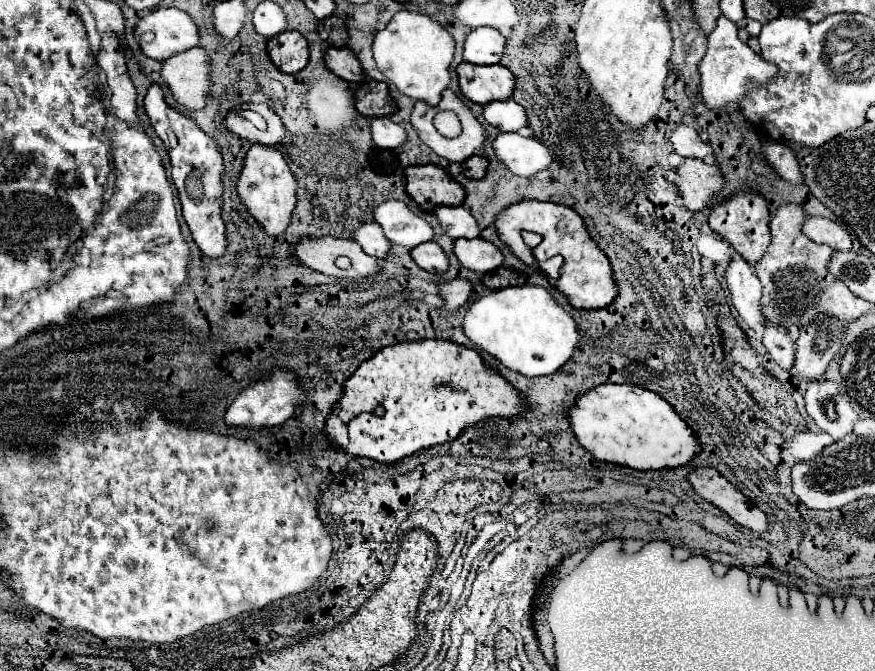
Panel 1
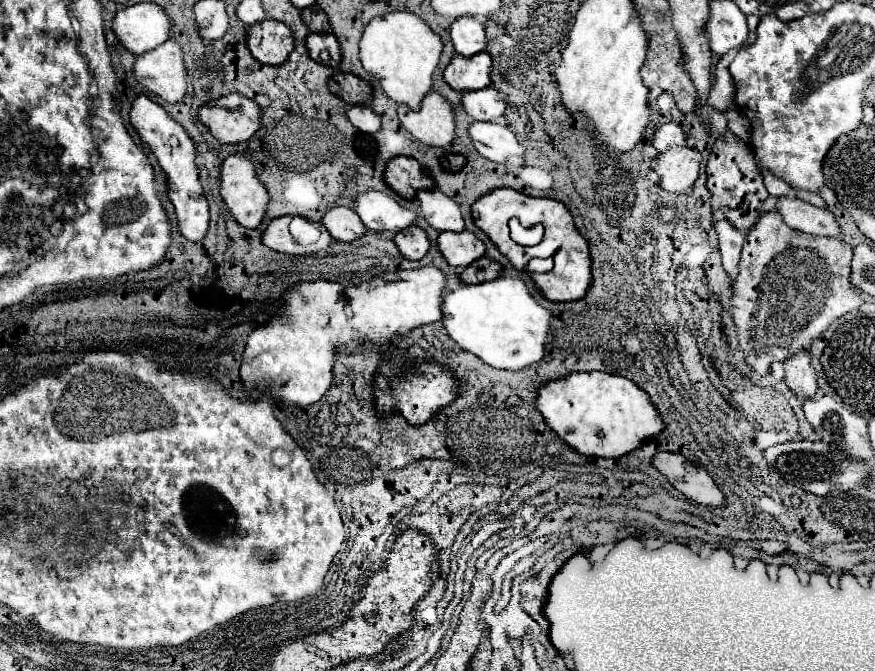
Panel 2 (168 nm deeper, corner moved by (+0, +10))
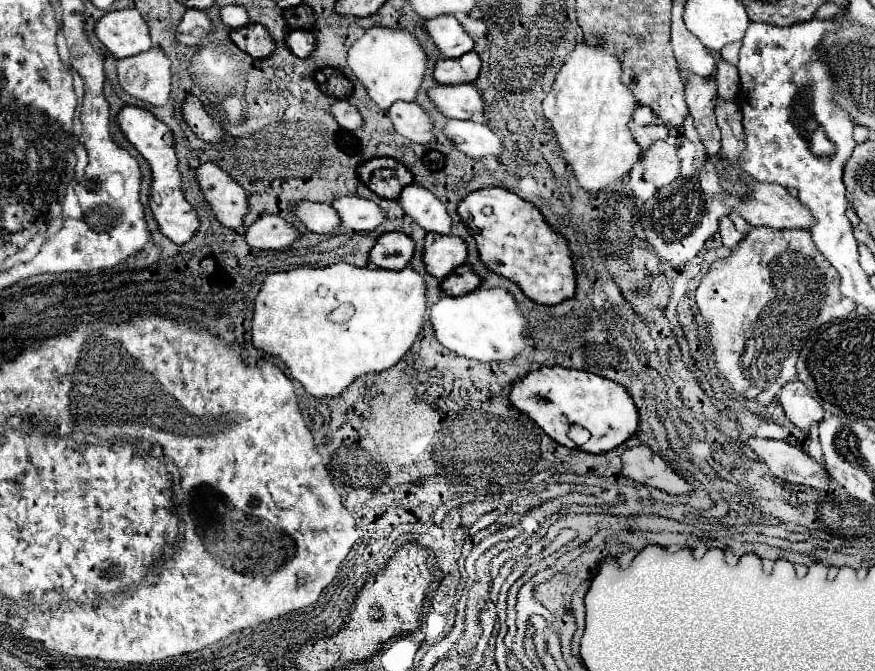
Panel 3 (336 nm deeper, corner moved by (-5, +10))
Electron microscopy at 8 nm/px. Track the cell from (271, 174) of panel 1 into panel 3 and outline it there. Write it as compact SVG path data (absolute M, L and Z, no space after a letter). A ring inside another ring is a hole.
M213 163L197 167L195 179L217 221L223 227L237 229L247 213L247 193Z

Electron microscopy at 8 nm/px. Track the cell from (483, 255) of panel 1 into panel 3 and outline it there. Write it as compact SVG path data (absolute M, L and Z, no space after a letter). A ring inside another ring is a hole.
M427 233L423 245L423 263L429 275L443 279L455 267L463 265L467 259L467 247L463 239L455 235Z

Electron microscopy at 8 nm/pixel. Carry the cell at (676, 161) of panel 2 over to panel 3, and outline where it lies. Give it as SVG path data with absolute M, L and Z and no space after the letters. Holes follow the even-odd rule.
M655 141L649 149L645 149L645 153L641 153L641 161L645 165L643 179L651 181L655 187L675 181L675 171L679 165L675 151L677 147L667 145L667 141Z

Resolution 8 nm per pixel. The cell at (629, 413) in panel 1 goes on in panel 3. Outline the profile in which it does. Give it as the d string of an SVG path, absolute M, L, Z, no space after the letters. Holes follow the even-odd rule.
M541 367L531 371L527 377L515 381L509 391L509 405L537 423L553 441L565 447L573 447L567 439L567 429L571 423L579 423L589 429L591 439L583 445L587 453L603 453L621 445L629 435L637 431L639 411L631 395L615 381L599 377L587 371L575 371L565 367Z

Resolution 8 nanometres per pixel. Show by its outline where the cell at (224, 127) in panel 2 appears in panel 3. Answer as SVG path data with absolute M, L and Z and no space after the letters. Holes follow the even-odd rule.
M187 95L183 105L181 105L181 115L183 121L189 125L189 129L203 141L209 143L219 143L223 139L223 129L219 127L219 123L209 117L205 113L205 107L201 105L201 101L193 95Z

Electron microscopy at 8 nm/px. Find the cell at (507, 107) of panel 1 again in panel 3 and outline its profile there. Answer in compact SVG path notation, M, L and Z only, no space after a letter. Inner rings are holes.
M471 83L435 85L427 91L427 97L449 119L483 121L485 103L481 99L481 93Z

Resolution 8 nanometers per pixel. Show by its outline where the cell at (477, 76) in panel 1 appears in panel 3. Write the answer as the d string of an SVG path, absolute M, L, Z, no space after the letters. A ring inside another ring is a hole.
M471 51L459 59L437 59L433 69L433 79L443 85L473 83L479 75L479 69L481 69L481 59L475 51Z

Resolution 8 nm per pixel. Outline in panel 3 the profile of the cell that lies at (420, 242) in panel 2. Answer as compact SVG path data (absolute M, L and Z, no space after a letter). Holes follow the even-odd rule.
M383 233L369 251L371 263L383 269L403 269L413 257L413 239L405 233Z

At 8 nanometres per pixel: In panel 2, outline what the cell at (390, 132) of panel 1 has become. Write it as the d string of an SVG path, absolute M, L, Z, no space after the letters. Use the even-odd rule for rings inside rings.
M354 105L354 107L350 107L350 111L346 115L348 115L350 123L354 127L358 127L362 133L372 135L372 133L380 131L380 127L382 127L380 115L374 109L370 109L368 105Z

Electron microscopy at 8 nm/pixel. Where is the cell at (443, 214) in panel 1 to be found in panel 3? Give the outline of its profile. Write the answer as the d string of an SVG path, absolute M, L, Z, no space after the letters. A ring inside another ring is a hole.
M415 183L407 185L401 195L399 203L403 211L425 231L447 235L451 231L451 217L447 215L445 205L425 187L419 187Z

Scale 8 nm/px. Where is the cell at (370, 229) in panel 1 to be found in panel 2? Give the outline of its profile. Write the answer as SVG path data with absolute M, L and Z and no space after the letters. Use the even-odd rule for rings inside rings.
M332 207L326 211L326 215L322 217L322 223L326 225L326 229L330 231L330 235L338 241L356 241L360 237L364 237L364 233L368 231L366 225L362 225L362 221L358 221L358 213L354 213L354 209L350 207Z

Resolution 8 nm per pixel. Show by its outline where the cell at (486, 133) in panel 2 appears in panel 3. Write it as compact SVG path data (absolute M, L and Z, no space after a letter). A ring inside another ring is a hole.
M449 119L443 127L445 137L467 157L481 159L485 155L499 155L503 145L499 137L485 123Z

